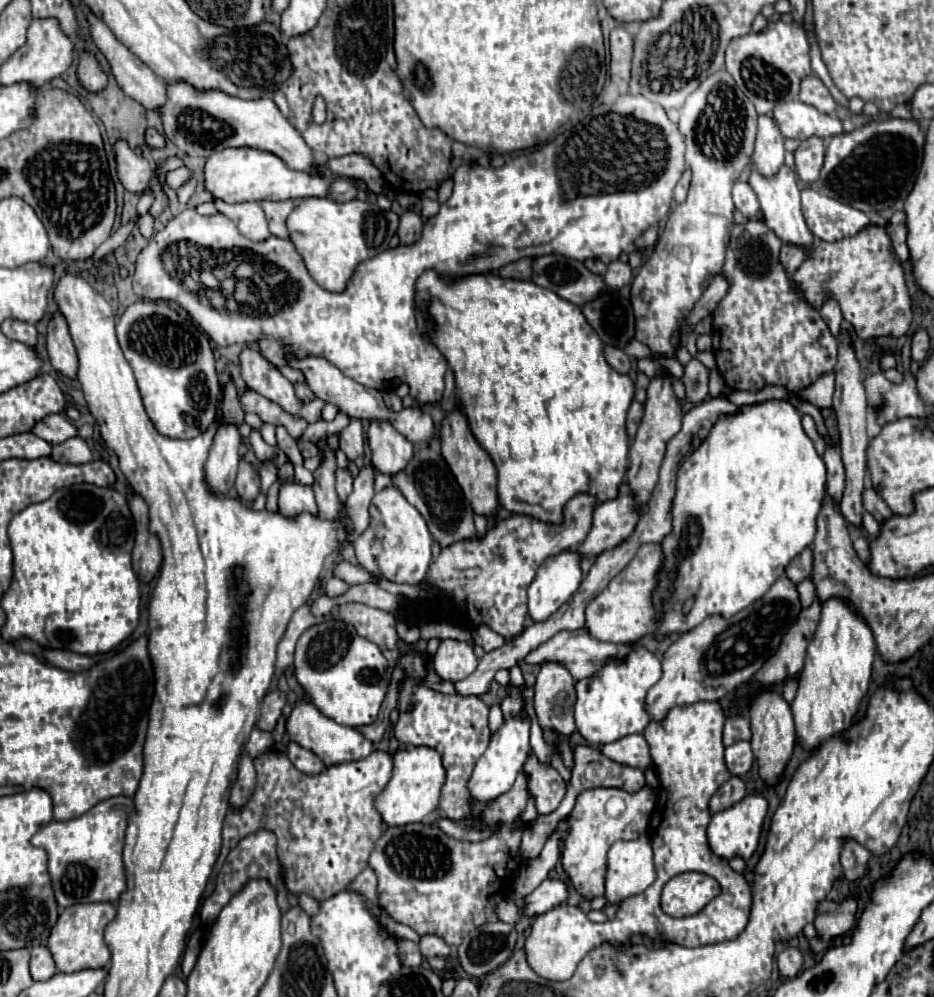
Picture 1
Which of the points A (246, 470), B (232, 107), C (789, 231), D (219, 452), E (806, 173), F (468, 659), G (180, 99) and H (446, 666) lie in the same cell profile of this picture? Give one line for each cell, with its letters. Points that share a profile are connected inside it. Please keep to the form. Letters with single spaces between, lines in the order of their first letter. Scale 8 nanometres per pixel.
A
B G
C
D
E
F H

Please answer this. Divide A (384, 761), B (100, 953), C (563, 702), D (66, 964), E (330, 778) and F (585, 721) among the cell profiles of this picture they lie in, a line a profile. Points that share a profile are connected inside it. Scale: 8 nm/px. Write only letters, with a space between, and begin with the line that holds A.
A E
B D
C
F

